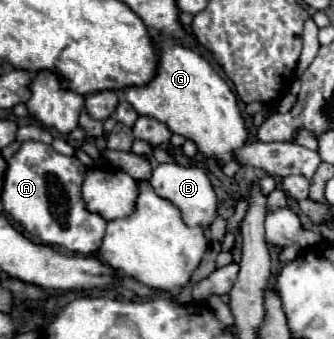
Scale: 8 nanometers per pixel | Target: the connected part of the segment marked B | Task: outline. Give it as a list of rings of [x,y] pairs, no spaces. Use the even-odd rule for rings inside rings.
[[[161,163],[159,167],[153,169],[153,177],[149,179],[149,183],[159,197],[171,201],[181,211],[185,225],[189,225],[189,227],[199,225],[203,229],[209,229],[211,223],[215,221],[217,197],[215,197],[215,191],[211,187],[209,177],[199,167],[183,167],[183,165],[175,165],[175,163]]]

